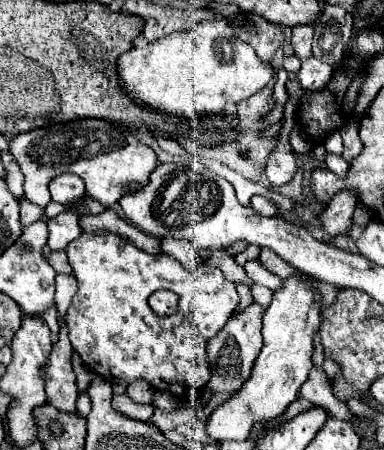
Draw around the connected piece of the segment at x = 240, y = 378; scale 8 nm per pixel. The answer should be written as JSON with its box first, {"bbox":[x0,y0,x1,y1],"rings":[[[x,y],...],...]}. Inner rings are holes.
{"bbox":[206,303,264,397],"rings":[[[252,303],[248,309],[242,313],[234,313],[230,321],[224,325],[224,329],[208,343],[206,353],[208,353],[208,363],[210,363],[210,381],[206,387],[212,393],[222,393],[226,397],[232,397],[234,391],[244,387],[248,381],[248,375],[252,373],[252,367],[256,363],[256,355],[260,355],[262,347],[262,311],[264,307]]]}

